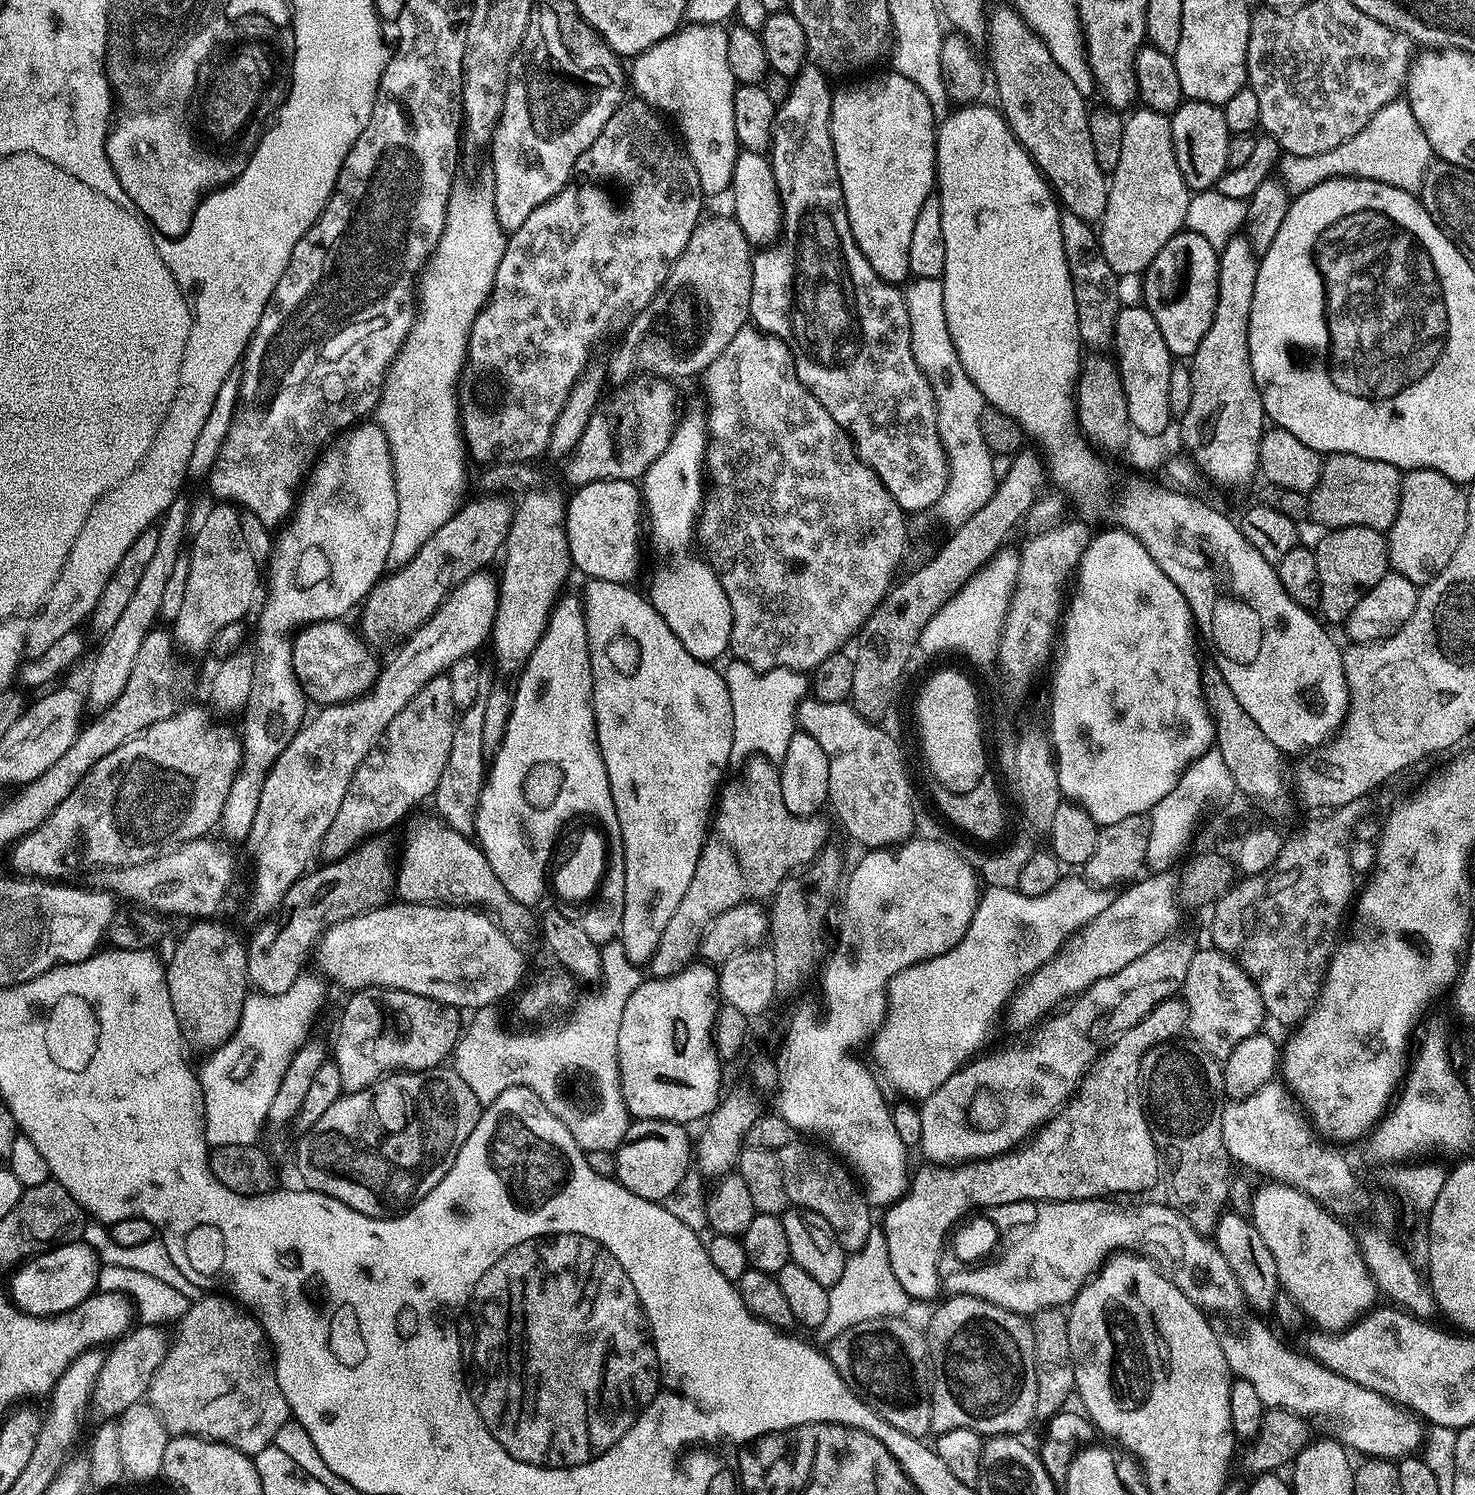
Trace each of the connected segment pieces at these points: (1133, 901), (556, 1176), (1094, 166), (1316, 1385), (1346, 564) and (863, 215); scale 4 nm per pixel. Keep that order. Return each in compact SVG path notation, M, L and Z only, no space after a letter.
M1171 871L1145 875L1128 886L1125 892L1117 891L1113 895L1110 906L1106 906L1102 914L1095 916L1072 935L1060 947L1056 957L1047 960L1017 987L1015 996L1006 1008L1010 1027L1028 1028L1031 1024L1039 1025L1069 998L1079 996L1094 982L1122 970L1122 966L1130 966L1134 958L1142 958L1146 950L1158 946L1158 942L1177 931L1176 919L1179 918L1181 909L1176 899L1176 880Z
M507 1110L500 1112L496 1124L492 1124L492 1136L488 1136L488 1144L484 1144L484 1157L488 1159L488 1168L492 1168L492 1176L500 1180L508 1204L512 1204L516 1212L524 1212L524 1216L536 1216L536 1212L544 1212L552 1200L560 1200L572 1185L572 1176L576 1176L576 1164L572 1164L572 1156L568 1156L560 1144L544 1140L544 1136L532 1132L516 1112Z
M1005 6L1000 8L997 12L993 11L990 16L990 25L988 28L988 36L992 44L996 47L996 53L992 56L992 68L990 64L990 72L996 75L996 96L1000 99L998 103L999 111L1002 113L1004 121L1012 127L1013 134L1016 135L1016 141L1028 151L1028 156L1035 162L1040 173L1044 175L1045 180L1048 181L1057 201L1070 214L1078 214L1078 218L1082 218L1087 224L1095 225L1106 214L1106 202L1108 201L1108 185L1110 183L1109 177L1099 168L1097 159L1094 158L1093 143L1090 140L1090 126L1088 125L1088 115L1090 113L1089 101L1082 94L1078 94L1078 90L1074 87L1074 82L1070 82L1070 78L1062 70L1062 66L1058 66L1058 62L1054 62L1054 58L1050 54L1050 50L1042 42L1042 38L1038 38L1034 34L1034 30L1030 30L1030 26L1026 23L1019 14L1016 13L1015 8Z
M1252 1319L1256 1320L1236 1320L1229 1328L1221 1327L1218 1335L1229 1373L1237 1380L1250 1382L1258 1398L1262 1398L1265 1409L1284 1408L1305 1418L1337 1416L1344 1427L1338 1433L1339 1439L1349 1449L1365 1452L1363 1455L1368 1458L1384 1458L1389 1454L1403 1458L1421 1445L1421 1421L1411 1411L1330 1371L1319 1359L1312 1357L1311 1360L1300 1352L1291 1352L1279 1340L1281 1337L1260 1321L1263 1319Z
M1357 524L1349 528L1334 528L1325 531L1323 535L1314 544L1320 583L1318 612L1329 625L1340 626L1364 594L1390 571L1388 542L1385 533Z
M888 70L885 76L876 76L873 80L864 80L861 84L852 84L849 88L833 91L832 109L830 110L830 134L834 142L834 158L838 162L838 178L842 186L842 198L846 202L846 214L850 218L850 230L854 234L854 242L858 242L858 250L870 262L874 274L888 284L903 285L910 276L910 237L914 235L914 221L918 219L918 210L922 210L922 202L933 195L936 188L936 133L938 121L930 110L930 102L910 78L902 78L902 74Z

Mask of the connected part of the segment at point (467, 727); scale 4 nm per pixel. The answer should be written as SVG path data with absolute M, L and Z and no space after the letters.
M476 703L472 708L463 709L456 721L454 742L450 742L450 758L446 758L446 770L438 778L434 793L436 812L447 827L462 836L471 837L476 830L476 811L480 805L480 795L486 783L486 753L482 746L483 703Z

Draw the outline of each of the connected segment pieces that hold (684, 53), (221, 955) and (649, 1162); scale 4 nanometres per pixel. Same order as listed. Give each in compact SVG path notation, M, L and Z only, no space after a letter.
M692 24L681 27L673 36L641 52L631 61L632 68L630 64L630 84L636 87L635 95L651 108L672 115L671 123L674 128L676 123L675 131L692 160L694 170L698 170L698 182L708 198L731 189L734 164L742 151L734 130L734 94L738 85L734 74L730 74L730 61L726 58L727 41L727 31L721 25Z
M204 918L199 922L193 923L196 924L193 928L188 928L184 932L184 937L180 940L180 945L177 946L176 949L172 952L172 957L167 957L166 967L164 969L164 977L166 978L166 982L168 983L168 989L170 990L170 1003L174 1006L174 1018L178 1018L178 1026L180 1027L180 1033L184 1036L185 1045L191 1046L192 1044L196 1048L208 1048L207 1050L215 1050L221 1048L222 1045L228 1039L232 1037L234 1033L236 1033L236 1027L238 1026L238 1022L242 1018L242 1010L244 1009L244 999L250 995L250 981L248 978L248 950L247 947L242 943L240 944L240 940L235 936L234 933L230 932L226 928L222 928L218 924L213 922L211 919Z
M638 1120L629 1123L624 1141L616 1149L615 1179L630 1194L662 1202L677 1189L694 1164L694 1140L688 1137L689 1129L672 1120Z

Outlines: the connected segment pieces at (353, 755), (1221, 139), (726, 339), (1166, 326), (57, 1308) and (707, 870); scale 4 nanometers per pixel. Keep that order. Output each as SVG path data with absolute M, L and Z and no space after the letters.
M485 570L476 572L470 578L466 578L466 582L462 582L451 592L442 602L442 606L435 614L426 621L425 624L420 625L415 632L407 637L408 640L396 652L396 657L383 665L379 671L379 677L376 683L371 688L371 691L364 693L363 696L356 700L351 700L344 704L334 704L328 707L321 707L320 713L316 717L309 719L307 723L301 727L300 733L292 739L290 746L286 746L286 750L282 750L282 754L278 754L278 758L274 762L272 769L266 774L266 782L262 782L262 798L258 798L258 814L254 814L254 826L250 826L250 834L246 841L248 852L252 855L252 901L249 902L248 908L256 916L260 918L268 918L275 913L276 909L280 907L280 903L284 901L286 890L290 890L290 886L294 886L294 882L299 880L305 872L309 871L312 859L317 859L320 843L326 834L326 830L330 830L330 822L334 822L334 814L338 814L338 806L342 806L342 798L346 798L346 790L350 786L350 782L354 778L354 774L358 770L358 766L370 754L370 750L375 748L380 743L380 738L383 736L386 726L390 726L390 722L394 718L394 714L398 714L406 706L406 702L410 702L414 698L414 694L418 694L418 690L422 690L435 676L443 676L451 668L454 662L458 662L458 658L463 656L471 656L477 650L476 648L485 647L486 641L491 637L492 627L494 626L494 618L496 617L496 607L498 606L498 598L500 597L500 589L498 587L498 580L495 575L491 576L491 571Z
M1185 99L1180 107L1171 113L1170 119L1174 154L1178 158L1178 170L1182 170L1186 186L1193 193L1215 189L1216 183L1229 169L1226 150L1230 147L1230 133L1223 107L1201 100Z
M728 215L701 219L694 234L690 234L690 242L686 242L686 250L674 262L672 275L666 278L654 299L645 308L639 309L633 315L636 317L623 329L620 345L612 361L606 364L607 375L619 378L626 372L632 378L636 376L632 368L642 368L649 376L699 377L710 366L710 362L714 362L714 358L718 358L718 354L730 346L730 338L734 338L734 334L738 334L738 330L749 323L753 255L746 234L742 234L735 217Z
M1181 230L1162 246L1143 271L1143 307L1154 314L1154 322L1158 322L1158 330L1162 330L1162 338L1173 357L1191 358L1202 338L1206 338L1206 330L1210 330L1218 306L1219 269L1217 248L1210 246L1202 234Z
M83 1242L58 1244L13 1271L16 1273L12 1276L10 1299L19 1311L27 1312L29 1316L57 1316L69 1312L97 1291L100 1265L101 1261L90 1245Z
M760 754L745 759L743 764L740 777L737 780L729 779L719 793L708 834L704 838L702 854L698 858L698 866L694 866L694 878L690 878L690 886L686 889L682 902L678 902L678 907L674 909L666 930L662 930L662 942L658 942L658 950L654 950L652 955L650 969L652 968L653 977L670 978L686 970L697 959L700 944L704 941L704 931L712 925L714 918L718 918L718 914L726 914L726 910L739 904L760 902L771 897L790 874L801 866L811 864L825 851L827 844L824 843L828 840L827 822L820 820L819 815L795 816L790 810L786 810L786 802L782 802L779 767Z

